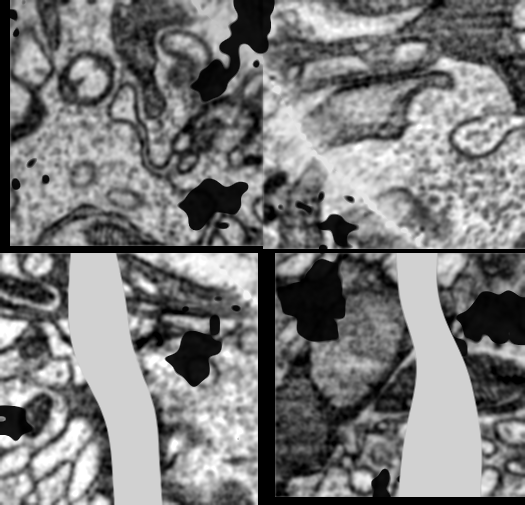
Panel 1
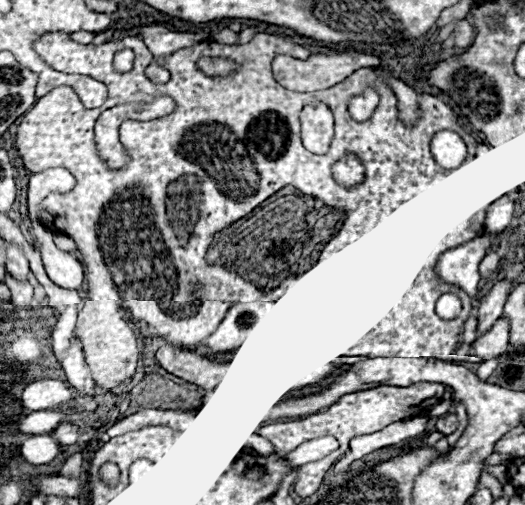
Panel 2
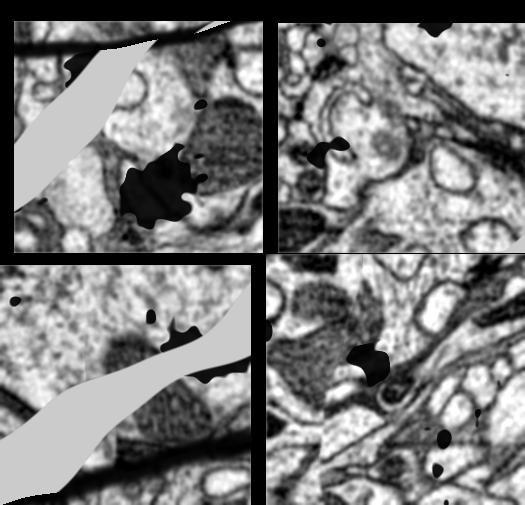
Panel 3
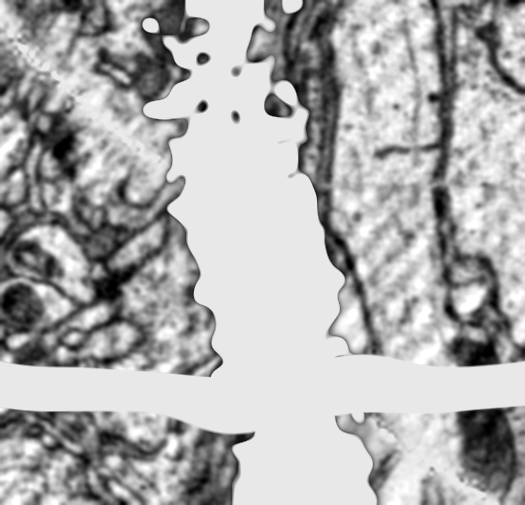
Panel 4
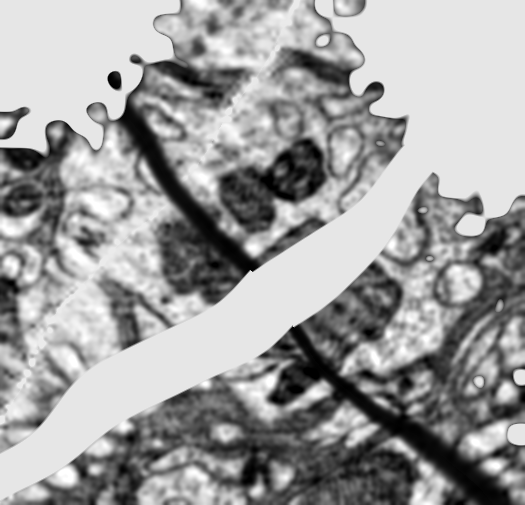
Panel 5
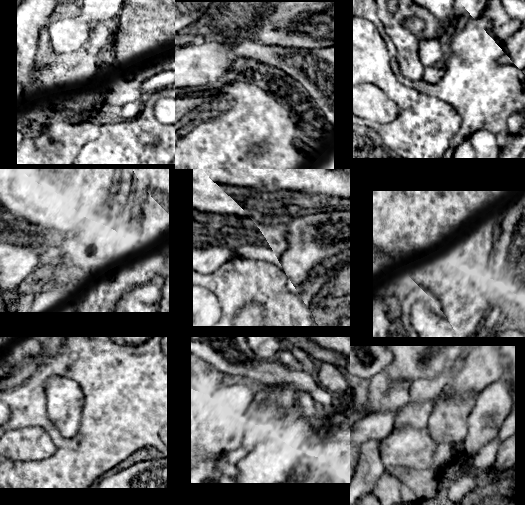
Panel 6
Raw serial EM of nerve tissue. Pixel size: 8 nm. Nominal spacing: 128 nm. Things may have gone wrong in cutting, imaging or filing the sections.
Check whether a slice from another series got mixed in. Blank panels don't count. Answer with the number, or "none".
4

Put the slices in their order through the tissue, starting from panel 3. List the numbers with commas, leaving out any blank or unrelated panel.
3, 5, 2, 1, 6

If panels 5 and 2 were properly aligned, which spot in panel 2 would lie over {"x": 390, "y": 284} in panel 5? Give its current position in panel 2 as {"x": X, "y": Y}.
{"x": 330, "y": 218}

